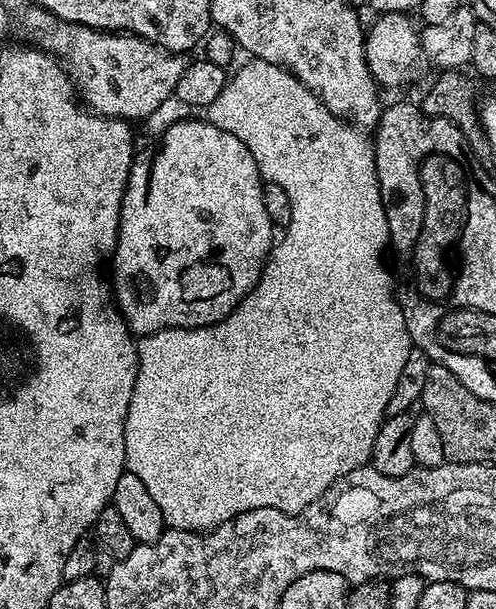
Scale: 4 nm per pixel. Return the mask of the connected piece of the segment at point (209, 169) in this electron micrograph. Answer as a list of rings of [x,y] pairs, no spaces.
[[[189,117],[178,125],[170,125],[164,134],[159,136],[156,151],[144,151],[135,156],[128,174],[128,183],[124,186],[124,200],[120,206],[120,224],[116,238],[116,250],[110,256],[110,290],[114,302],[128,324],[133,336],[153,335],[167,327],[209,327],[211,323],[222,321],[243,299],[256,288],[260,279],[260,270],[268,259],[268,252],[274,246],[274,228],[270,217],[266,217],[266,201],[262,201],[265,180],[260,174],[254,157],[250,157],[250,149],[234,137],[234,133],[226,133],[203,118]]]

